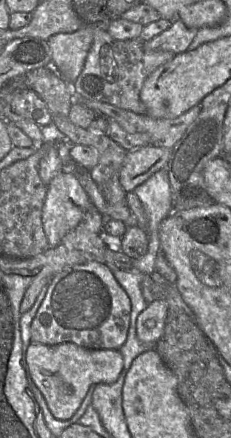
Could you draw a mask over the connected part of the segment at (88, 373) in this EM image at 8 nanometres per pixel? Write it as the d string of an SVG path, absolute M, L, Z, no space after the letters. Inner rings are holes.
M31 342L27 364L32 380L44 396L52 415L69 420L80 407L92 385L115 383L123 369L123 356L118 350L86 349L74 343L43 345Z

